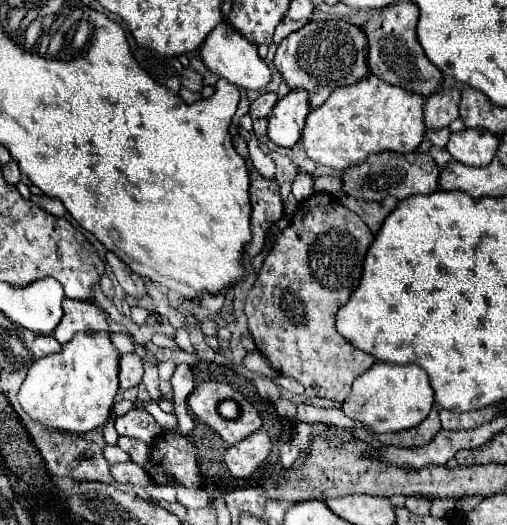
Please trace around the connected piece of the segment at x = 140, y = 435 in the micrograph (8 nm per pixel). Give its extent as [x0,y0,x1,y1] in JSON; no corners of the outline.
[114,407,162,445]

